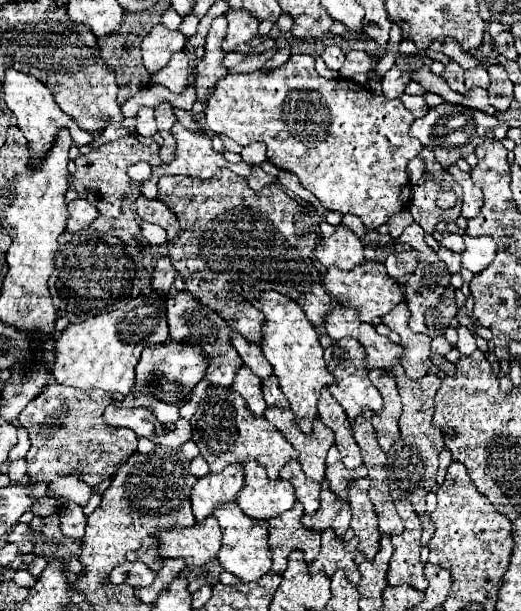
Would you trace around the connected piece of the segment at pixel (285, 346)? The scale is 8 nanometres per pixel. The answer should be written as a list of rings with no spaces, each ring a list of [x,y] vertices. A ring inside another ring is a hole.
[[[248,287],[242,291],[242,295],[266,315],[264,325],[264,341],[262,351],[268,363],[274,367],[274,375],[280,379],[280,389],[286,395],[290,409],[296,415],[296,423],[304,433],[310,433],[314,417],[318,417],[318,397],[322,395],[322,389],[332,385],[334,377],[326,371],[324,365],[324,349],[318,343],[318,333],[314,325],[306,319],[306,313],[294,303],[290,297],[280,295],[276,291],[250,291]]]

